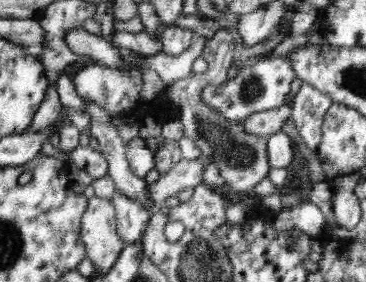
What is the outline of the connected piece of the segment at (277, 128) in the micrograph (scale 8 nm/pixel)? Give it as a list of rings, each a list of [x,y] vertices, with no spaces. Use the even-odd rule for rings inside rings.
[[[286,104],[275,109],[265,107],[260,112],[252,112],[245,120],[244,128],[248,134],[256,134],[268,139],[272,134],[282,131],[284,122],[291,118],[291,112],[291,107]]]

